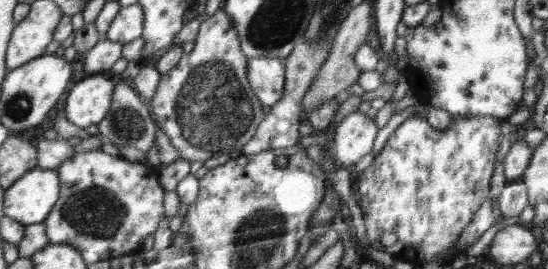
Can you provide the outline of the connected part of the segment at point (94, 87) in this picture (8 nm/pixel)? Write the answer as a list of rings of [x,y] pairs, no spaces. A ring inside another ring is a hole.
[[[91,74],[71,88],[62,113],[75,126],[85,129],[91,124],[98,125],[109,112],[114,90],[113,81]]]

